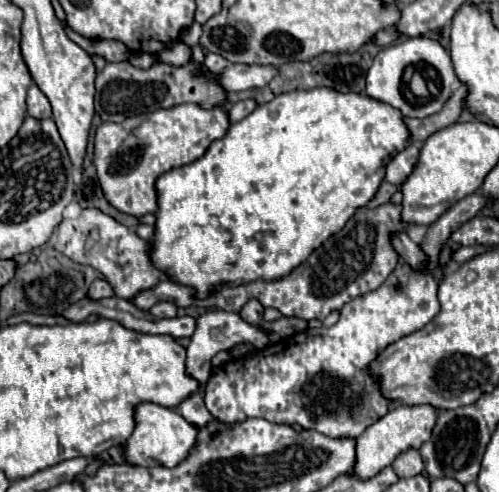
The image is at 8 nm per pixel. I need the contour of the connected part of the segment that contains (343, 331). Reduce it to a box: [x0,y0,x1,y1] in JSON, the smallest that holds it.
[206,265,438,439]

